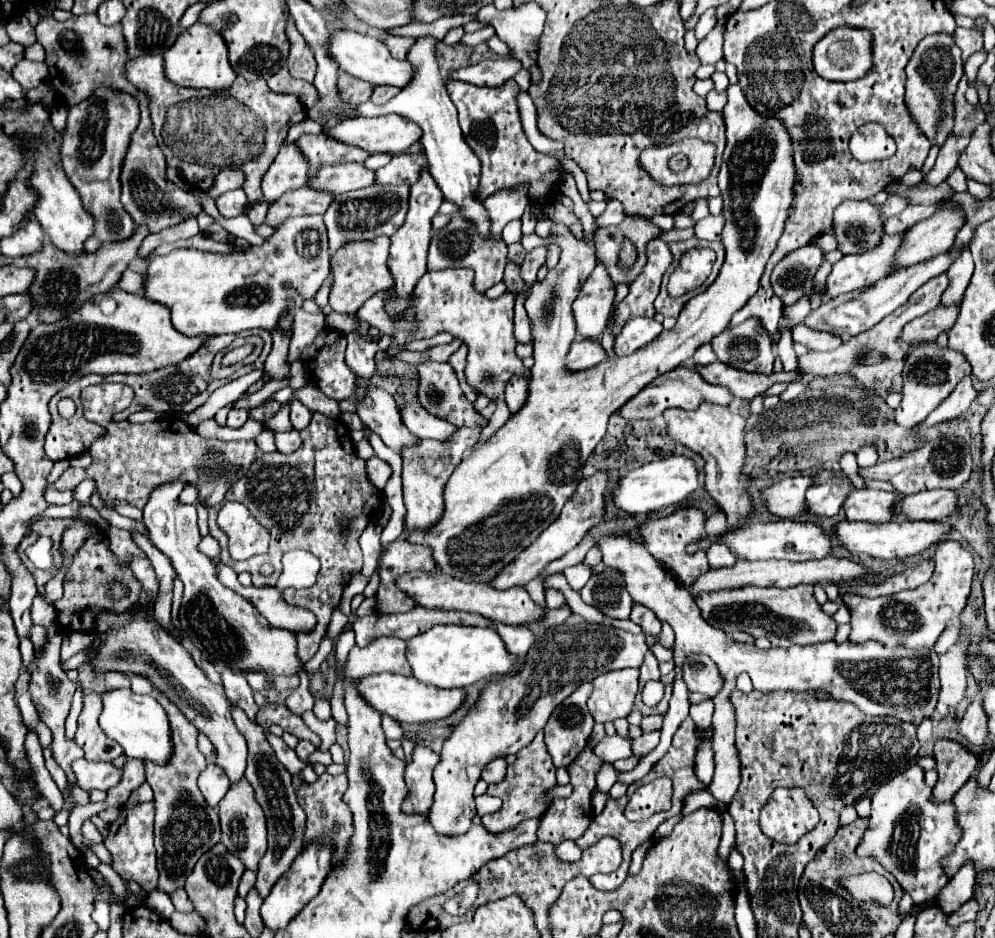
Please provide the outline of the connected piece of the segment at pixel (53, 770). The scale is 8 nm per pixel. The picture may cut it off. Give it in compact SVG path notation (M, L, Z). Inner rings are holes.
M43 749L43 755L45 755L45 765L47 765L47 771L51 773L53 781L57 783L57 787L65 793L65 787L67 787L67 777L65 777L65 771L57 765L57 761L53 759L53 753L51 749Z

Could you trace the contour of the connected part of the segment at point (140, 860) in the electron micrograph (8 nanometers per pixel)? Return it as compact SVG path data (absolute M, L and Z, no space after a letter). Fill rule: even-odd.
M139 803L135 807L121 807L119 817L109 825L105 847L111 853L111 865L123 881L135 881L143 891L153 891L157 885L155 845L153 845L153 803Z

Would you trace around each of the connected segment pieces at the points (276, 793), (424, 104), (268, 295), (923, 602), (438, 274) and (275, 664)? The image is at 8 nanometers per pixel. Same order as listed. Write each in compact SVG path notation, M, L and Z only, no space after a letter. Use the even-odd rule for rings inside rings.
M233 709L233 721L239 729L239 733L247 739L247 747L249 747L249 759L247 759L247 771L245 777L251 783L251 787L255 789L255 797L259 801L259 805L265 811L267 817L267 829L269 829L269 847L265 857L259 863L259 871L257 871L257 883L255 889L259 893L261 899L265 899L271 893L271 887L275 885L275 881L289 869L289 865L293 863L293 859L301 853L303 849L303 837L305 837L305 813L297 803L297 793L295 787L291 783L291 773L285 769L285 765L281 765L265 737L265 729L259 727L257 723L249 721L249 717L243 713L243 709Z
M419 37L417 43L409 51L409 61L417 67L415 77L407 87L401 89L399 95L395 95L389 103L379 105L379 115L397 113L401 117L407 117L409 121L417 123L423 129L423 149L429 159L429 171L437 185L441 187L447 201L453 201L459 207L459 215L467 221L473 221L477 225L477 231L481 231L483 239L491 237L491 221L489 213L485 213L483 201L477 201L477 185L481 179L481 161L469 149L465 143L465 137L461 133L461 127L457 123L457 109L449 99L449 93L445 89L445 81L441 79L441 73L437 69L437 61L433 55L437 39L433 37Z
M321 215L289 217L275 233L265 239L263 245L251 245L249 249L237 247L237 253L205 253L193 249L173 249L169 255L157 255L149 261L147 283L143 295L163 303L171 309L173 327L183 335L199 333L241 333L241 329L267 329L279 327L285 313L295 313L303 307L303 301L313 299L323 281L329 277L329 245L327 229Z
M941 541L935 553L933 577L925 585L875 599L845 593L841 601L851 613L849 641L881 641L887 649L897 649L897 645L905 649L931 649L947 621L963 611L971 591L973 567L973 555L967 549L963 549L957 541Z
M443 269L425 273L413 289L413 305L409 305L409 317L413 321L389 321L391 335L397 345L411 343L415 339L429 339L437 333L451 333L461 339L467 347L467 367L465 377L477 395L497 401L505 395L505 385L509 377L527 377L529 371L523 367L521 359L515 355L513 337L513 303L515 295L505 291L499 299L487 299L473 289L471 269ZM401 325L405 329L401 329Z
M173 481L157 487L143 509L143 523L151 543L161 549L173 563L177 577L185 583L179 623L191 643L207 661L219 667L231 667L239 673L255 671L265 675L301 675L307 671L297 657L297 639L293 633L273 629L257 609L241 595L227 589L217 579L217 561L199 551L201 535L197 527L197 511L189 505L179 505L177 497L183 491L183 481Z

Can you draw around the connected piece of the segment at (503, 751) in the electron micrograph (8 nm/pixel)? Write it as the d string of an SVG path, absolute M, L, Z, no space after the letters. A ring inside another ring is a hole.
M611 619L607 625L557 625L551 629L543 629L537 633L535 645L527 653L527 661L521 673L505 679L497 679L485 685L481 691L481 697L473 709L469 709L469 715L455 727L451 737L445 741L443 751L441 751L441 761L433 771L433 781L435 781L435 803L429 811L429 821L433 829L439 835L461 835L469 831L471 819L475 817L475 797L473 797L473 787L481 775L481 769L497 757L505 757L511 753L521 751L527 747L537 731L541 731L551 717L553 709L581 685L581 681L593 681L601 673L615 671L615 669L627 669L627 667L639 667L645 655L645 635L633 635L627 631L621 631L611 625Z

